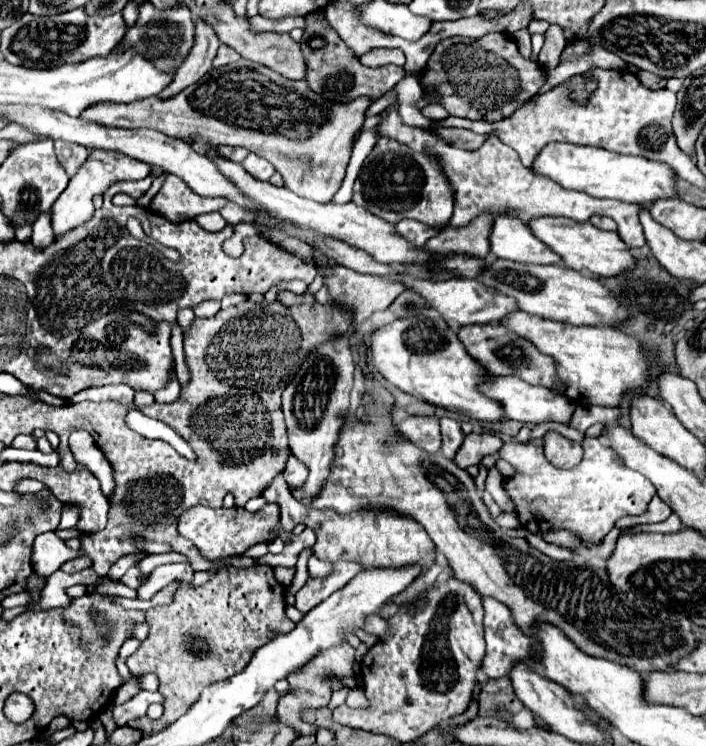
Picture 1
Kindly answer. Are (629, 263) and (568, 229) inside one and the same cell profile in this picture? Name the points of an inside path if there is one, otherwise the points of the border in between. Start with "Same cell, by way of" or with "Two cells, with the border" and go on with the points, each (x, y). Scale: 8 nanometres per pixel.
Same cell, by way of (569, 234)

